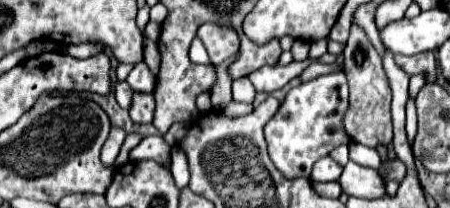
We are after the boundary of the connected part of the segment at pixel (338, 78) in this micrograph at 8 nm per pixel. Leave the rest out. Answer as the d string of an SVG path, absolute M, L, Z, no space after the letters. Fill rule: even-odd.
M343 72L323 74L309 82L301 82L291 88L279 106L277 114L265 126L265 140L269 146L269 156L277 170L285 178L311 176L313 164L329 156L329 152L341 144L349 144L349 134L345 132L343 118L349 108L349 86Z

